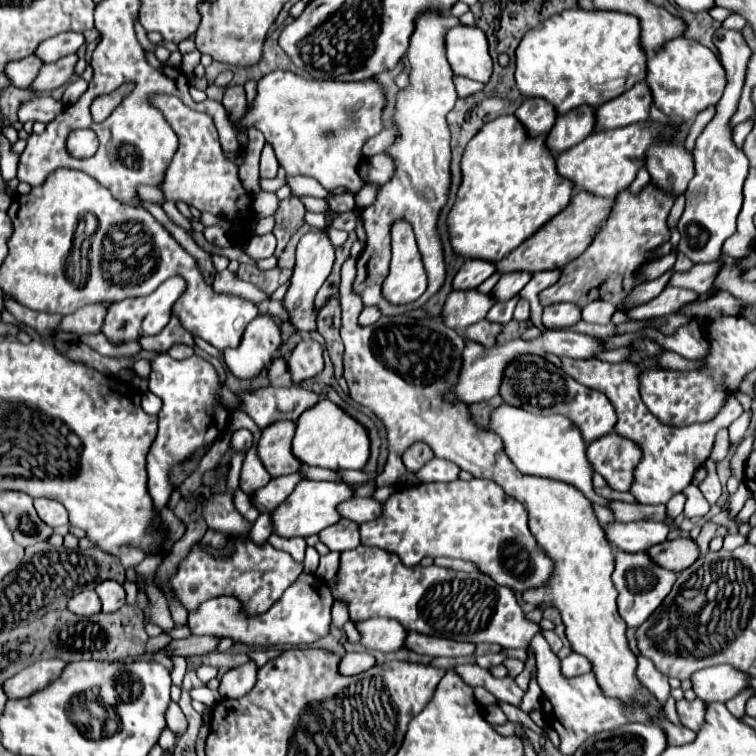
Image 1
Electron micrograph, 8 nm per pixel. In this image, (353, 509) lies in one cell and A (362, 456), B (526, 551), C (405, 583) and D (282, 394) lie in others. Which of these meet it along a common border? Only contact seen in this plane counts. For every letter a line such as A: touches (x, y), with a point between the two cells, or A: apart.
A: apart
B: touches (374, 519)
C: apart
D: apart

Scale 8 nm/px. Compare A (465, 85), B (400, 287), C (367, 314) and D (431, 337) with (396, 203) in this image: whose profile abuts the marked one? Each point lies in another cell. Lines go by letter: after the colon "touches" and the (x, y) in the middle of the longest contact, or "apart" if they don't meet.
A: touches (454, 87)
B: touches (390, 261)
C: touches (373, 305)
D: touches (353, 282)

